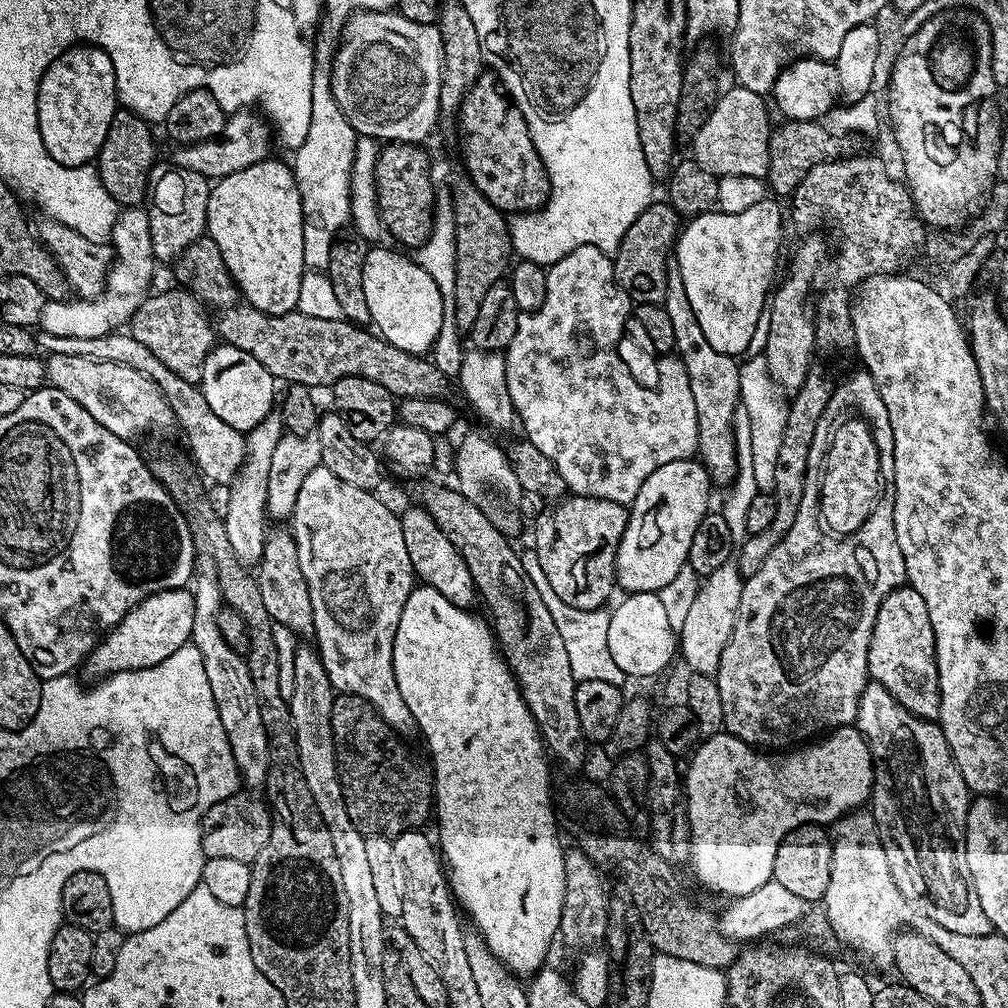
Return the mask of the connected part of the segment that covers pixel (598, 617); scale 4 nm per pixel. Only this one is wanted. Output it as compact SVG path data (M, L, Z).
M528 546L528 549L523 549L520 552L520 561L522 570L526 570L526 578L530 578L530 582L534 582L534 587L538 589L538 594L542 594L542 602L546 602L546 610L550 610L550 615L554 618L558 631L562 633L562 642L566 645L566 654L570 658L570 670L574 670L574 678L577 682L593 680L594 682L623 685L626 680L624 671L619 668L618 662L614 662L608 645L611 611L607 607L578 610L566 602L562 602L562 598L558 598L556 591L550 587L535 547Z

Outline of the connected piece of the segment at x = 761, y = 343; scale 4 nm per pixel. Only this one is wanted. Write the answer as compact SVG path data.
M765 310L750 340L747 351L749 360L740 364L740 408L746 414L746 418L750 418L750 455L754 457L754 482L761 492L771 492L774 486L774 469L778 462L778 449L782 447L782 434L786 434L789 409L785 397L772 381L768 363L762 355L768 333L769 314Z

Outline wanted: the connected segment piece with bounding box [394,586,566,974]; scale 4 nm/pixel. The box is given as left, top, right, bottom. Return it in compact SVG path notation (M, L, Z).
M427 586L413 587L410 598L406 598L406 606L402 606L402 618L398 618L398 630L394 634L394 678L398 682L398 691L402 693L402 702L416 719L418 732L428 739L428 752L432 773L435 776L434 816L440 819L440 840L438 852L446 865L446 875L451 887L455 903L465 912L472 915L476 923L475 931L486 942L486 946L504 963L509 972L535 974L545 967L548 947L558 936L560 919L562 918L562 902L566 894L566 866L564 865L565 845L560 845L560 836L556 833L556 816L552 813L552 796L548 793L549 757L540 731L536 729L534 718L526 706L524 696L512 670L504 659L498 641L483 615L475 616L475 611L454 606L454 602L446 599L436 588Z

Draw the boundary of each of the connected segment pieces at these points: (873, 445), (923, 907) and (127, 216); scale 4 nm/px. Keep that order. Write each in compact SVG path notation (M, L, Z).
M863 418L846 419L841 419L835 425L831 453L822 465L824 477L821 475L818 480L818 503L824 508L824 516L828 516L828 524L832 524L832 528L840 528L840 532L848 532L848 528L860 528L864 525L882 495L881 445Z
M869 682L860 695L854 727L864 735L872 755L870 811L886 850L886 862L890 862L890 874L898 890L902 890L902 898L906 898L914 910L938 922L938 926L954 930L954 934L993 935L990 918L986 918L986 910L982 910L982 902L978 902L978 890L974 890L970 866L966 866L964 827L968 821L970 790L954 762L939 723L910 714L910 710L899 704L886 686Z
M140 206L121 207L116 213L110 243L115 252L110 271L110 291L95 300L45 299L38 325L40 332L58 334L58 338L98 338L123 329L131 321L133 314L140 309L144 297L149 295L148 283L152 280L154 257L147 211Z

